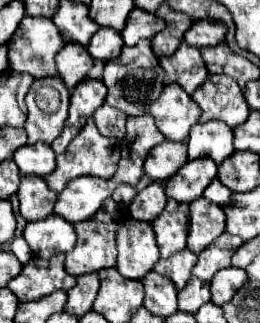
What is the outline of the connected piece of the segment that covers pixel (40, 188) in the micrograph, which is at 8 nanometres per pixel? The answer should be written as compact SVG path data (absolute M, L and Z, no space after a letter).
M21 178L19 186L19 210L27 222L39 222L53 214L57 196L43 178Z

